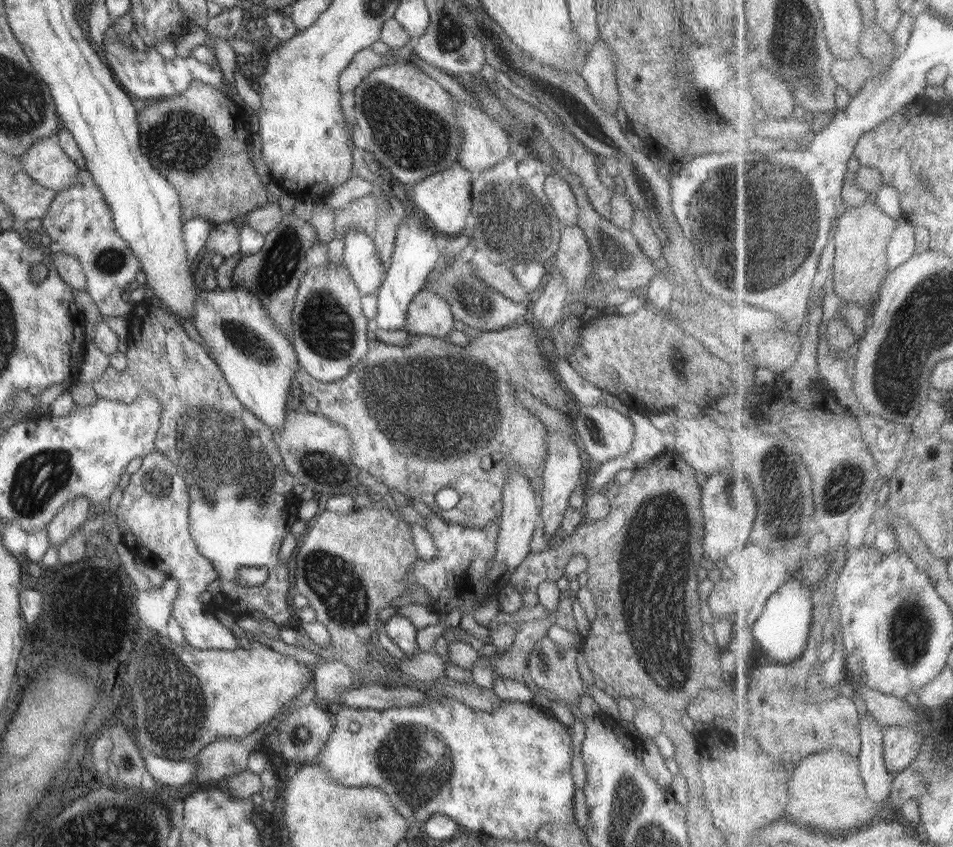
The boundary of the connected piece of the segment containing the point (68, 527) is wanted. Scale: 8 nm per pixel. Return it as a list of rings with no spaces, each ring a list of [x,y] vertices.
[[[80,495],[69,502],[66,502],[60,511],[52,517],[52,521],[48,523],[48,542],[50,546],[56,546],[76,534],[76,529],[88,520],[93,513],[90,500],[86,496]]]

